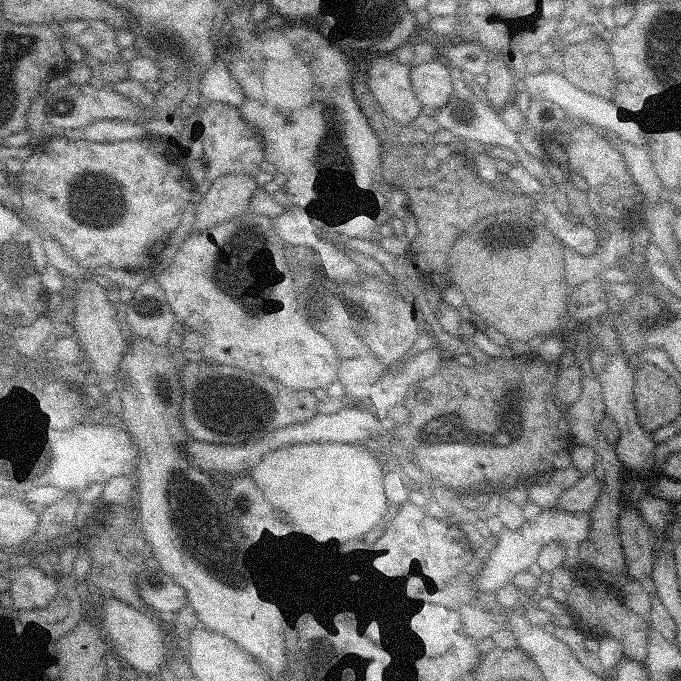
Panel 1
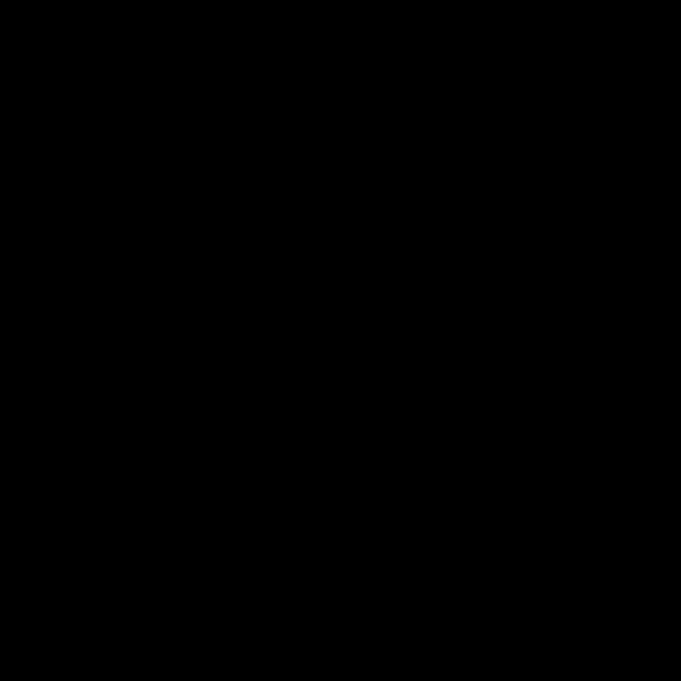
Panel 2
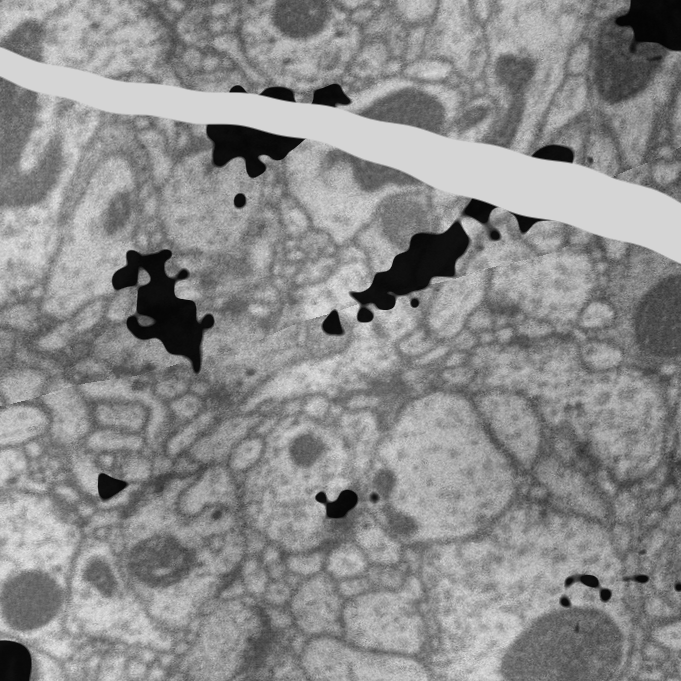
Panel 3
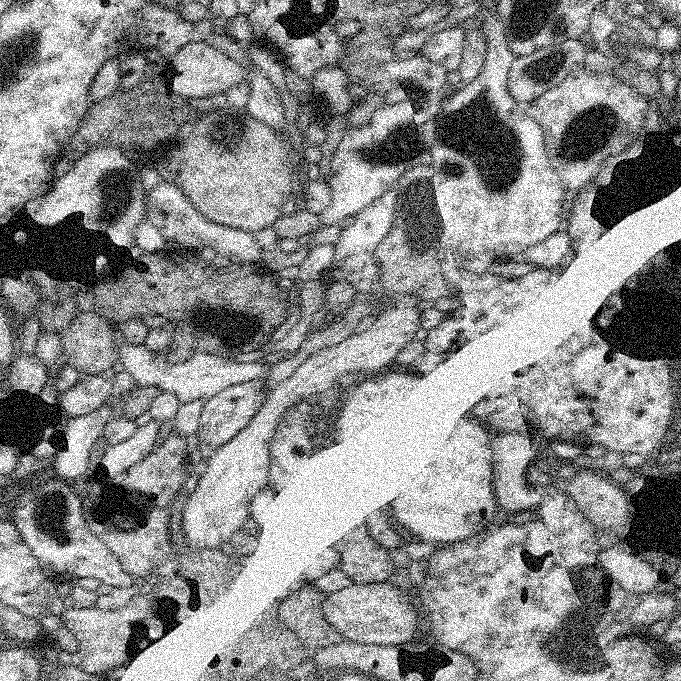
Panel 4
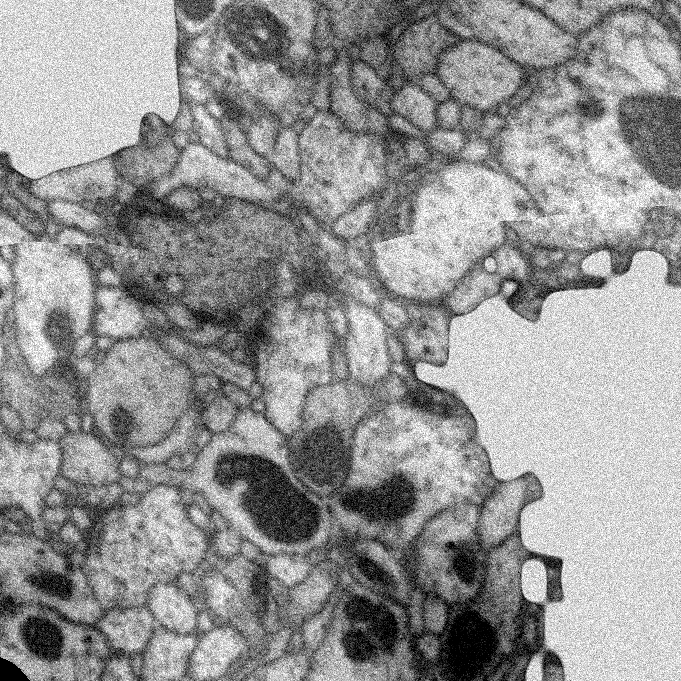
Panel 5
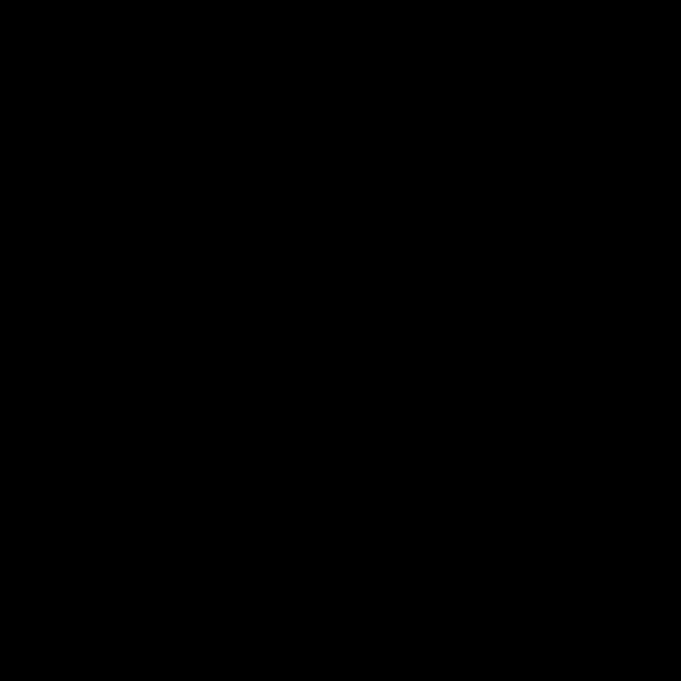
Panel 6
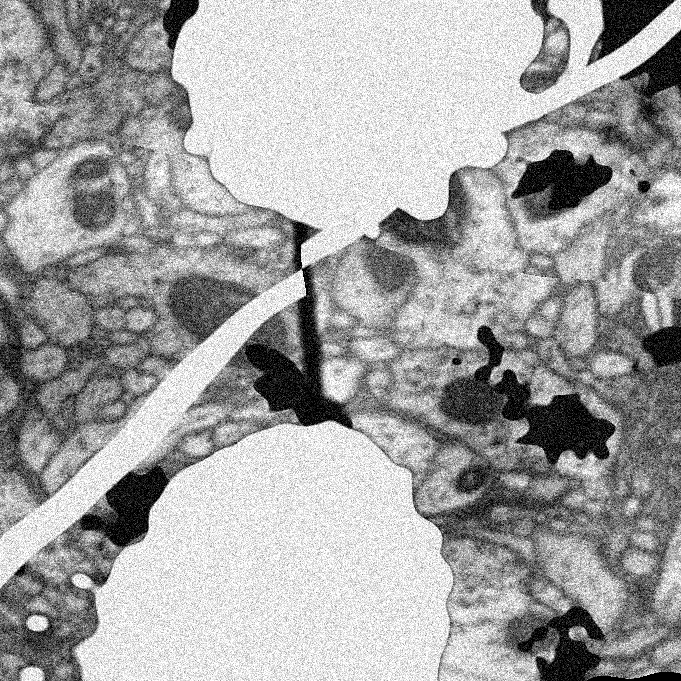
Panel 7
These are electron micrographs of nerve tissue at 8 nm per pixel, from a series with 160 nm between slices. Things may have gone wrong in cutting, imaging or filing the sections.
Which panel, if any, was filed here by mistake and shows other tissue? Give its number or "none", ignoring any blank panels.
none

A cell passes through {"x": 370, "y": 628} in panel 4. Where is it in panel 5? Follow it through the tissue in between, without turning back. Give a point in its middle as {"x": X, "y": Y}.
{"x": 481, "y": 75}

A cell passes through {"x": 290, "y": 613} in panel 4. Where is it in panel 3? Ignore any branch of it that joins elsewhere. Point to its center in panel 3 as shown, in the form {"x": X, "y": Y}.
{"x": 316, "y": 609}

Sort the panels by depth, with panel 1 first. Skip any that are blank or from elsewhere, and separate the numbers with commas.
1, 7, 4, 5, 3

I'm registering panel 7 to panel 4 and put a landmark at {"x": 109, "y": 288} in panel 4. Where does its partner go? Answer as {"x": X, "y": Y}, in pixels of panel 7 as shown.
{"x": 93, "y": 262}

